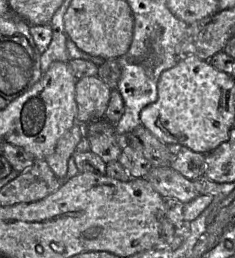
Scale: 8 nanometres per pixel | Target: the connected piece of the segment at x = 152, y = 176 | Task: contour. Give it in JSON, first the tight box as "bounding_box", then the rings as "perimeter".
{"bounding_box":[144,167,199,204],"perimeter":[[[152,167],[144,178],[163,198],[175,198],[186,204],[199,195],[192,180],[170,167]]]}

